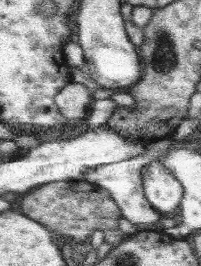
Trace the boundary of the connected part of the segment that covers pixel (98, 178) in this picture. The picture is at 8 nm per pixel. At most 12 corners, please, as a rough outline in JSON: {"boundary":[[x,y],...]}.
{"boundary":[[173,141],[96,166],[84,180],[107,190],[125,220],[160,230],[161,214],[146,200],[142,169]]}

